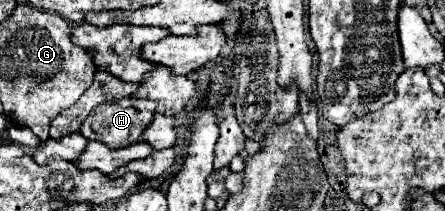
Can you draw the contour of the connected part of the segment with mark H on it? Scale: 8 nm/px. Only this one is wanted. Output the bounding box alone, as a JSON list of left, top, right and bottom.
[80,98,157,150]

